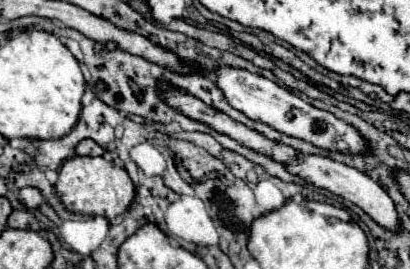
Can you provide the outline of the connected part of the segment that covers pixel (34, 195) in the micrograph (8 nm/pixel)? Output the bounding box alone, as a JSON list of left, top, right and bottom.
[18,187,44,209]

